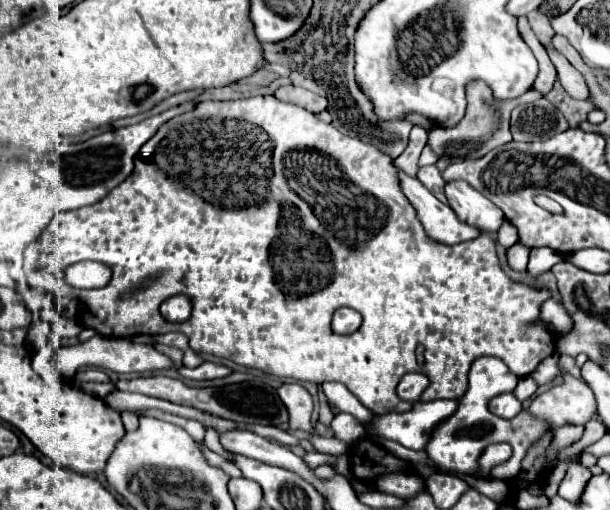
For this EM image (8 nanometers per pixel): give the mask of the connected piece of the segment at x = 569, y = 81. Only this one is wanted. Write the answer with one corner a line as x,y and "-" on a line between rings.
545,47
547,53
558,71
558,79
562,87
574,97
574,99
586,99
588,97
588,87
584,77
568,63
568,59
555,50
554,48

